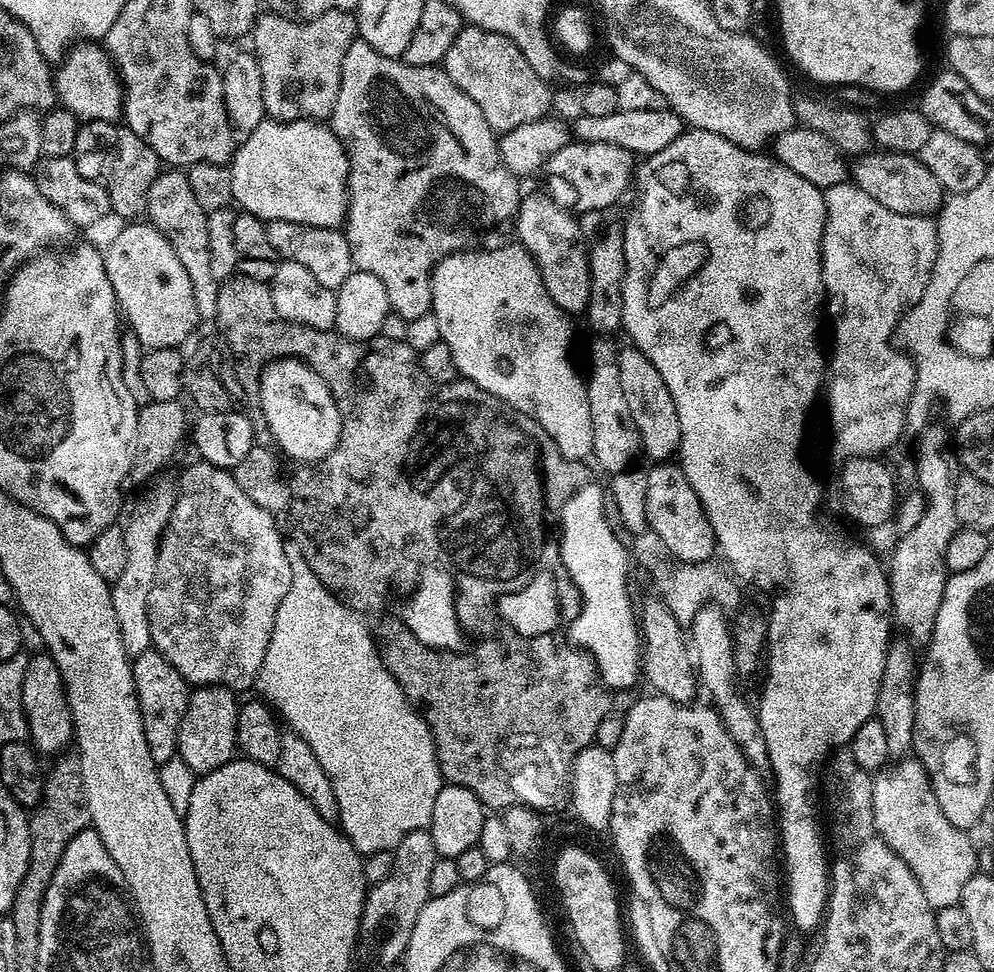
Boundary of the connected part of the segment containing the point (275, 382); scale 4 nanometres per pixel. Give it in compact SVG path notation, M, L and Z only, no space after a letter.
M284 357L265 368L260 377L259 400L263 423L277 444L302 464L316 464L329 456L340 441L341 414L326 382L308 364Z

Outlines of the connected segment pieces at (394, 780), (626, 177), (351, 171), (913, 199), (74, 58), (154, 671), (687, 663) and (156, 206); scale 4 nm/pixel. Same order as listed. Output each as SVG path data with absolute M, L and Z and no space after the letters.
M285 543L284 549L286 550L286 558L290 558L292 585L290 590L286 590L286 598L282 598L282 606L278 606L270 646L266 650L262 670L256 678L255 691L260 691L261 693L257 693L269 705L274 706L275 711L282 717L283 723L295 735L301 736L306 742L310 742L310 750L314 750L314 754L318 754L318 762L322 762L322 770L326 770L326 774L334 786L334 798L338 798L339 827L361 857L369 856L375 852L393 851L398 846L398 842L402 842L402 838L406 838L406 834L410 834L414 830L425 830L432 823L434 798L438 798L442 787L440 761L436 759L436 743L432 740L432 729L429 728L427 720L417 711L412 701L404 695L400 683L389 674L387 666L380 659L380 649L376 647L376 641L372 639L372 633L364 617L352 611L351 608L347 608L339 598L328 591L326 585L316 577L314 570L310 570L310 566L304 555L300 553L300 547L297 544Z
M569 142L550 158L546 165L548 172L547 195L551 196L561 208L577 210L581 208L584 212L600 212L603 208L608 208L611 204L616 204L624 196L624 191L628 188L628 183L633 183L634 173L638 168L637 157L633 156L630 150L622 150L622 146L614 146L606 142Z
M355 39L352 45L346 50L346 58L342 58L342 78L338 86L338 98L332 107L332 115L330 117L330 127L335 132L336 137L340 139L340 143L346 146L348 153L348 215L346 217L346 235L348 237L348 245L350 246L350 254L352 255L352 263L359 271L374 274L374 278L378 278L378 282L382 282L382 286L386 286L386 298L388 299L388 307L393 313L396 312L404 320L420 320L426 317L432 311L432 272L436 265L440 263L442 257L453 256L456 252L465 250L476 250L481 246L486 248L501 248L503 244L509 243L513 239L516 230L516 219L520 213L520 202L522 199L522 191L520 192L521 181L511 172L504 158L500 154L500 145L498 143L498 134L490 126L490 122L486 122L482 110L478 110L478 102L474 102L474 98L470 98L470 94L466 94L458 86L454 86L454 82L450 82L450 78L440 66L410 66L403 58L395 56L387 56L386 54L378 54L378 50L374 50L365 40Z
M876 150L867 156L855 157L850 176L859 188L870 194L870 198L882 202L886 210L894 210L898 214L931 217L939 213L946 200L946 193L938 178L934 178L930 166L921 162L916 154Z
M80 42L69 47L66 55L59 61L58 67L54 72L56 99L77 120L81 122L89 120L116 122L121 119L124 110L122 81L112 63L112 57L99 43Z
M155 650L143 652L133 659L132 673L142 714L142 730L146 736L146 746L150 746L150 758L154 758L157 766L165 766L178 756L178 734L186 714L190 685L170 662L166 662L164 655Z
M651 594L644 600L644 613L638 616L639 631L642 633L642 676L653 684L655 691L661 696L670 698L679 704L691 704L697 699L698 668L690 651L686 632L670 614L670 606L660 599L659 595Z
M164 170L150 186L148 195L147 219L174 246L178 262L182 262L186 274L190 277L190 286L194 286L194 306L201 321L211 321L218 310L218 290L221 281L214 278L210 267L210 233L206 231L208 213L198 206L194 190L190 190L187 175L180 170Z

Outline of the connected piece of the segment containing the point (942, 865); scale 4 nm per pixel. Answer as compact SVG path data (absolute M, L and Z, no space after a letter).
M905 756L873 779L872 793L876 795L873 810L880 812L880 824L884 824L884 828L894 830L891 843L906 866L910 866L914 878L918 878L926 902L930 902L934 910L959 904L962 890L970 878L977 875L978 848L972 845L968 837L971 835L965 829L955 828L950 818L942 814L942 806L938 806L938 798L923 764L914 756Z

